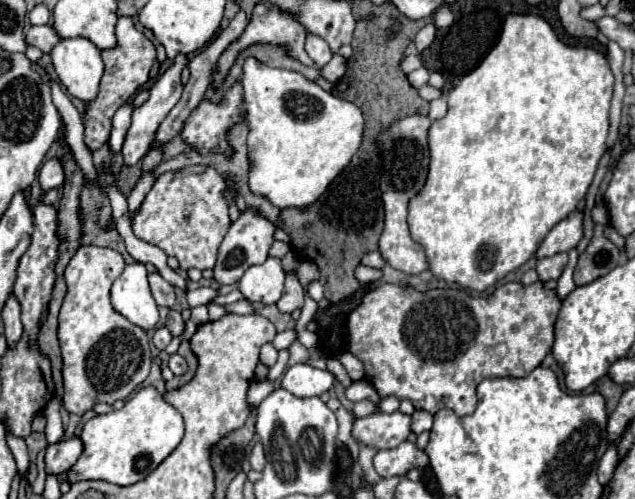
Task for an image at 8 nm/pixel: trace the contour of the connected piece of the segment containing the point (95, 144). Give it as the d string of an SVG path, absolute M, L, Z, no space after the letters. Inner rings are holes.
M121 16L117 22L117 46L115 50L103 50L103 62L105 62L105 74L101 78L99 86L99 96L95 102L87 104L87 114L83 116L85 124L85 142L91 150L99 148L103 142L107 142L109 132L111 132L111 120L115 110L127 102L147 80L149 80L149 70L155 62L155 46L149 38L145 38L143 32L139 32L133 24L131 16Z

